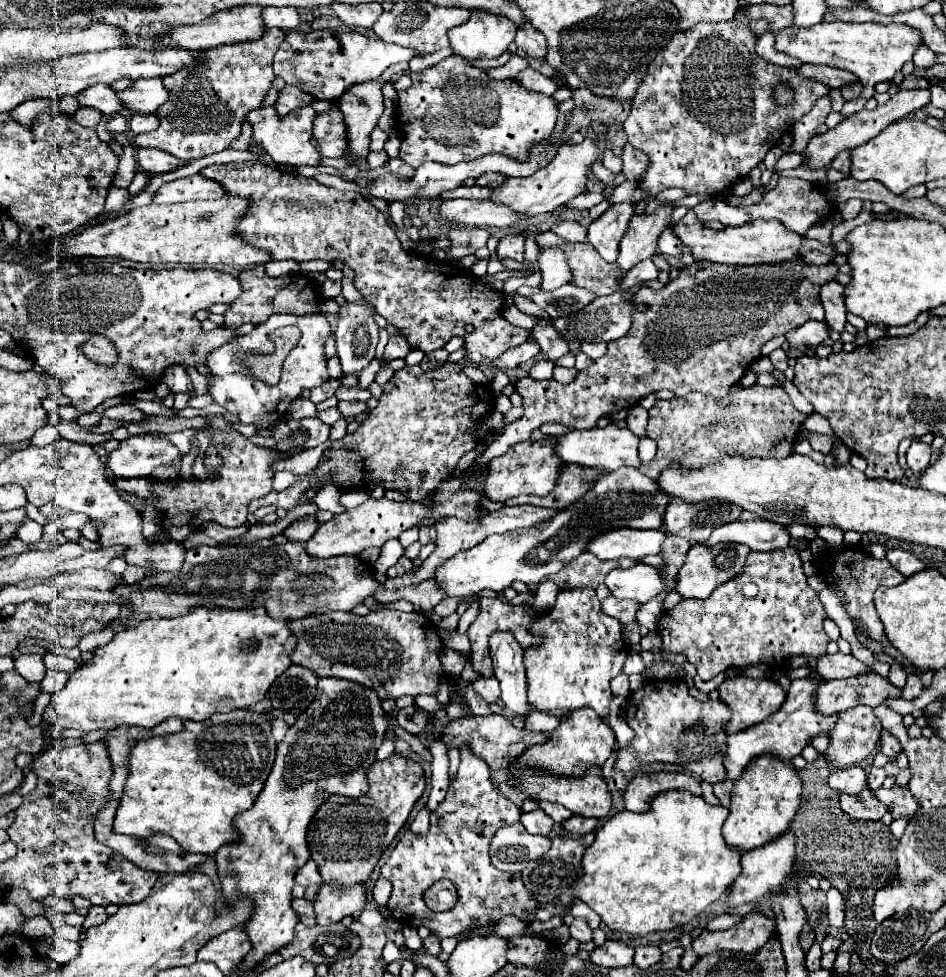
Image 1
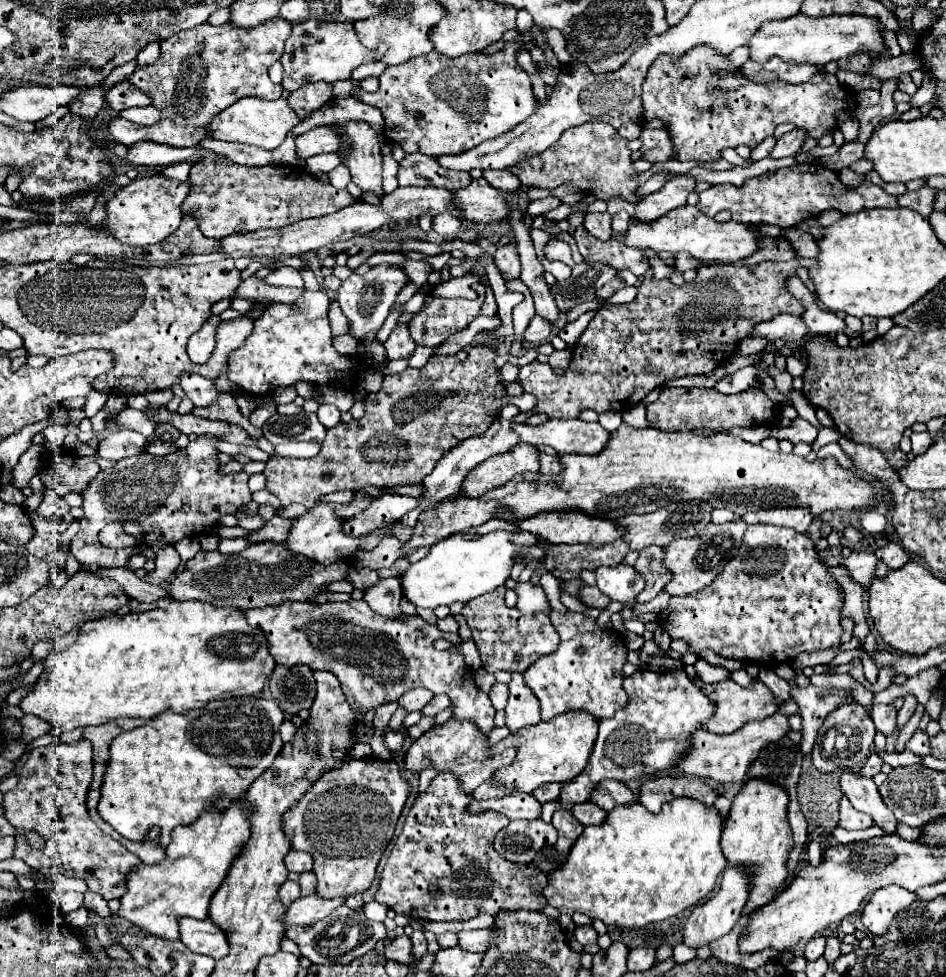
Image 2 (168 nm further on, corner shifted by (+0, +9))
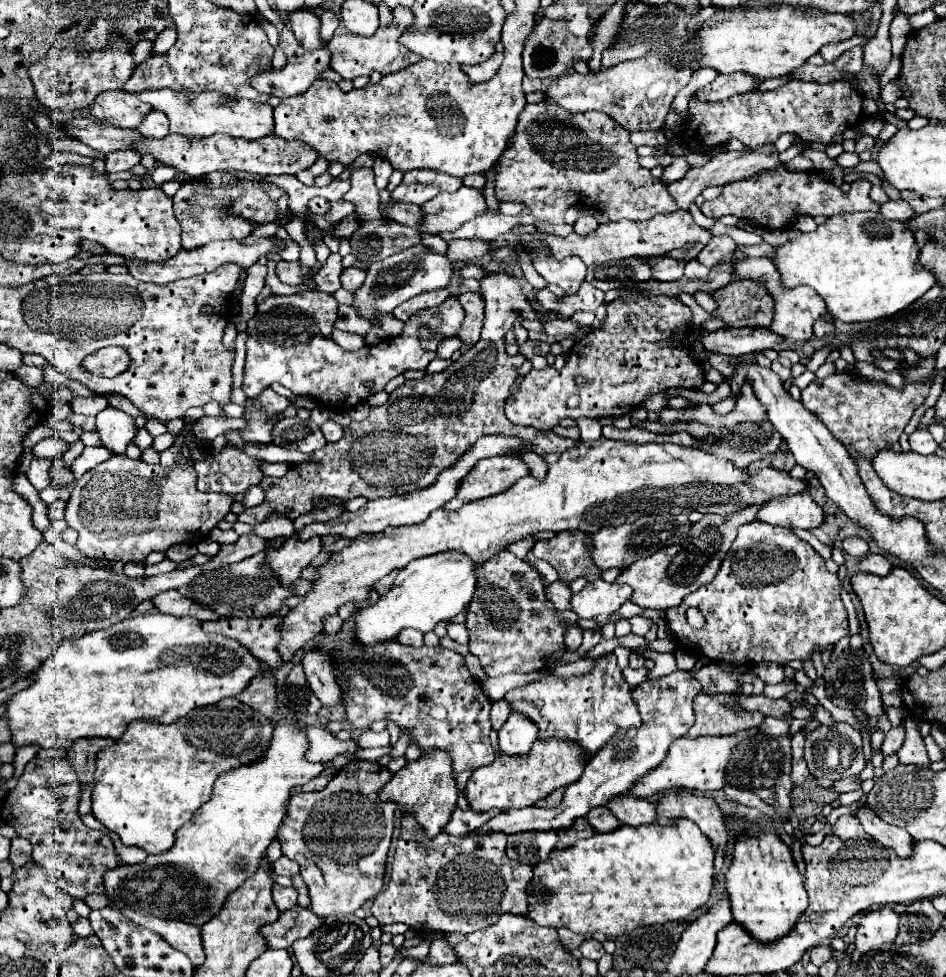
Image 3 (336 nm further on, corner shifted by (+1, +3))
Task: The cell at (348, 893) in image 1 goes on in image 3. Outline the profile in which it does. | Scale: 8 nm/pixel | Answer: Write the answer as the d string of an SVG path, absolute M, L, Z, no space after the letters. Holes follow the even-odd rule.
M294 906L288 912L282 912L276 922L262 926L262 934L268 940L268 948L290 948L294 940L306 938L322 922L324 918L318 918L312 910Z

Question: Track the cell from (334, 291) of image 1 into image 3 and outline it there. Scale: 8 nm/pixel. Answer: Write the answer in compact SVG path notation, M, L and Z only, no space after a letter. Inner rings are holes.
M352 266L352 268L344 268L342 274L340 274L342 288L348 290L348 292L358 290L358 288L362 286L364 278L366 278L366 272L364 272L364 270L358 270L358 268L354 268L354 266Z

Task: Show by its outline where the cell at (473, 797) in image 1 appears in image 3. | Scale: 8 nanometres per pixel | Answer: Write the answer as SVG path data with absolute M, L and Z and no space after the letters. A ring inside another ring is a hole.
M402 816L402 834L396 844L390 882L372 902L372 914L380 924L402 922L420 934L470 934L492 926L504 912L528 914L526 886L532 880L532 866L522 866L504 854L504 834L456 838L440 832L436 838L424 838L424 830L406 816Z

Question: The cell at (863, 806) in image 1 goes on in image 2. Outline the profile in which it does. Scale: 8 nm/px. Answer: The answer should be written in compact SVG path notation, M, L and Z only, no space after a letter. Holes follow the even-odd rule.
M843 796L839 802L839 828L845 830L865 830L873 826L873 820L869 820L869 816L865 816L863 812L857 812L851 808L849 800Z

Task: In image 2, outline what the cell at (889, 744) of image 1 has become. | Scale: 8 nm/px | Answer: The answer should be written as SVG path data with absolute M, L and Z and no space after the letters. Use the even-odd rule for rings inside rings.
M875 704L873 706L873 712L871 712L871 718L877 726L879 732L883 732L885 736L889 736L895 728L897 728L897 710L893 706L887 706L887 704Z

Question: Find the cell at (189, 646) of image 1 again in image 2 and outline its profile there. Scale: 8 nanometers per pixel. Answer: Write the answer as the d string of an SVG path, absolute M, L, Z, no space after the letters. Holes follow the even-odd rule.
M171 600L167 608L149 612L131 612L125 616L105 616L79 626L77 642L69 648L53 648L47 656L45 672L19 708L33 714L61 732L75 728L99 726L117 718L153 718L159 712L173 710L185 714L191 708L203 708L211 700L251 696L263 690L275 668L275 660L267 652L267 640L261 630L247 624L237 608L217 608L205 602Z

